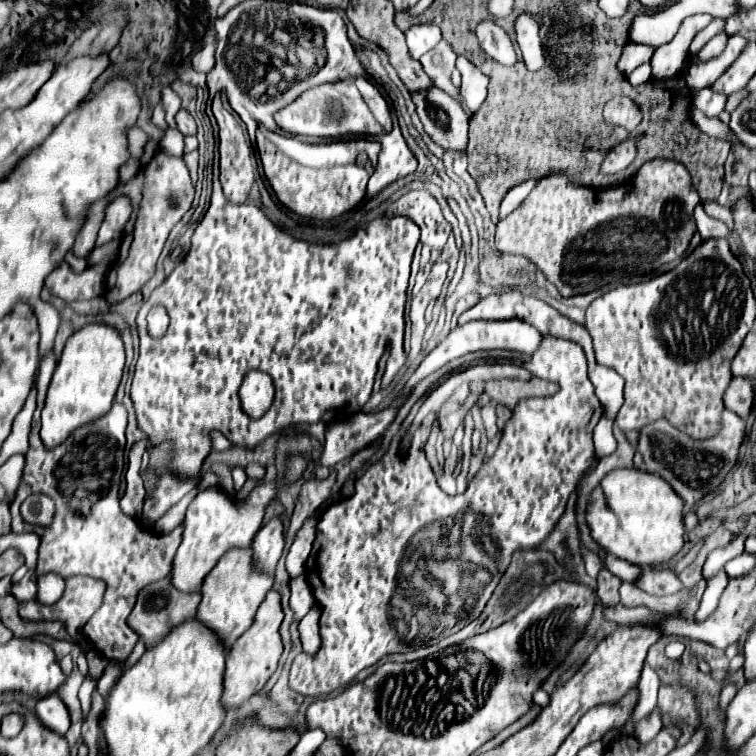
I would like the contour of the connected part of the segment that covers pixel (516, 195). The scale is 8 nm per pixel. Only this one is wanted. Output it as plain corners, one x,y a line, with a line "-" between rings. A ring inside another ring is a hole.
526,180
524,184
520,184
520,186
509,190
504,197
504,202
500,204
500,218
504,218
506,214
510,214
510,212
530,194
530,190
532,190
536,184
538,184
538,180

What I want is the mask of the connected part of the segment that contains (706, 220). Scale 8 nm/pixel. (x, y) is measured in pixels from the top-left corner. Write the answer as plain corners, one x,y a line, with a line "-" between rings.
698,204
698,208
694,210
694,218
698,224
698,234
702,236
702,240
724,240
728,238
730,230
726,228
726,224
722,224
716,218
710,218
704,210
702,204

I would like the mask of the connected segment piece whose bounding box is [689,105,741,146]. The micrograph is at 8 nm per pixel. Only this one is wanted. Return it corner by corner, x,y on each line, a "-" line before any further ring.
693,105
690,106
689,116
693,119
698,128
707,135
722,140
730,139
734,146
741,144
736,134
730,130
728,124
723,123
718,118
708,118

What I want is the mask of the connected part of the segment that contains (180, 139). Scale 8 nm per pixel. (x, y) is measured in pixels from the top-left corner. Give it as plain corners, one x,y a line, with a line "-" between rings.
168,128
160,142
168,150
168,154
172,154
172,156
182,156
184,154
184,136
176,128

